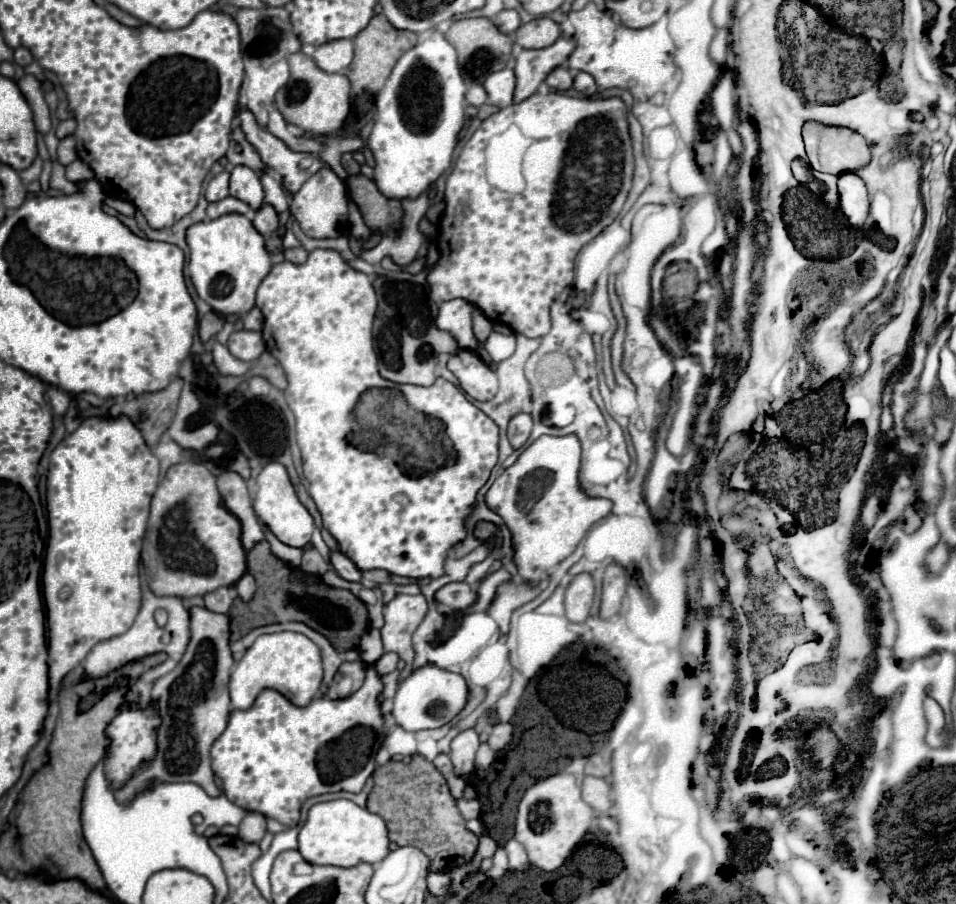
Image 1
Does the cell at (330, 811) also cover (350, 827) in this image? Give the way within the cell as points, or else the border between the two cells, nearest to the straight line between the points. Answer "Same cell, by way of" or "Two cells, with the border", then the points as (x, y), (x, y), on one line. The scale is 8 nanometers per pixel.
Same cell, by way of (339, 825)

